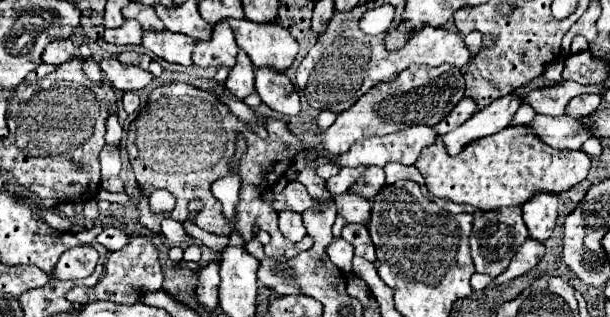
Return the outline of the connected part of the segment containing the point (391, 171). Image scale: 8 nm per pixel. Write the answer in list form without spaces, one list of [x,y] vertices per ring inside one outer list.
[[[387,164],[385,168],[385,182],[387,184],[395,184],[399,180],[413,180],[421,186],[421,190],[425,192],[425,180],[419,174],[419,170],[415,166],[401,166],[401,164]]]

